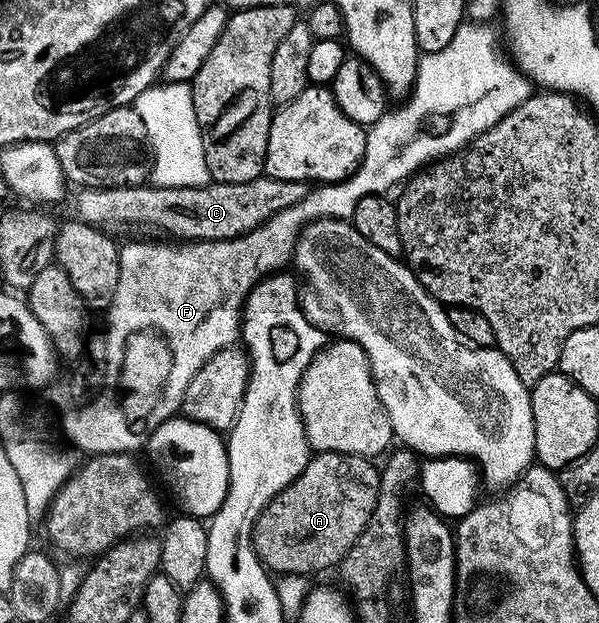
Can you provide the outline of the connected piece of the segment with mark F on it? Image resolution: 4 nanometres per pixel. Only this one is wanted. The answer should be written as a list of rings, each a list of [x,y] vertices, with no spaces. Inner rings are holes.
[[[463,22],[456,30],[452,42],[448,42],[448,46],[444,46],[444,50],[436,50],[435,52],[427,52],[419,59],[418,73],[416,74],[416,82],[414,88],[410,91],[409,96],[405,97],[403,108],[387,111],[385,116],[381,116],[375,124],[369,125],[366,133],[366,157],[360,162],[360,166],[346,180],[338,180],[334,184],[318,184],[311,187],[308,195],[300,202],[296,202],[296,206],[288,206],[288,210],[280,210],[280,214],[272,214],[272,218],[268,222],[264,222],[256,230],[250,231],[246,235],[237,236],[234,239],[226,240],[206,240],[193,241],[185,244],[171,244],[172,246],[162,246],[160,244],[152,244],[150,242],[130,242],[122,244],[119,247],[118,257],[120,258],[120,279],[116,284],[116,292],[113,300],[106,309],[106,329],[104,335],[106,338],[106,378],[102,387],[102,391],[98,393],[91,401],[75,407],[74,411],[67,414],[64,420],[65,436],[78,448],[89,455],[98,455],[100,453],[133,453],[134,449],[142,447],[149,441],[151,433],[154,432],[156,426],[162,425],[166,420],[170,419],[180,409],[186,388],[190,384],[190,380],[194,378],[194,374],[202,368],[208,359],[218,351],[233,347],[241,337],[241,318],[242,308],[246,302],[247,294],[251,292],[259,281],[263,280],[269,274],[277,273],[285,264],[289,265],[294,259],[294,248],[298,244],[298,235],[309,226],[314,220],[350,220],[356,210],[356,202],[360,202],[360,198],[368,198],[379,194],[389,193],[393,184],[401,185],[410,179],[415,172],[419,171],[423,166],[429,165],[435,158],[445,158],[463,148],[476,139],[481,132],[486,132],[492,126],[496,126],[496,122],[500,122],[500,118],[507,116],[513,108],[518,108],[520,102],[524,102],[532,95],[532,84],[527,77],[518,71],[517,67],[505,55],[504,57],[498,53],[498,48],[481,32],[479,25],[474,22]]]

